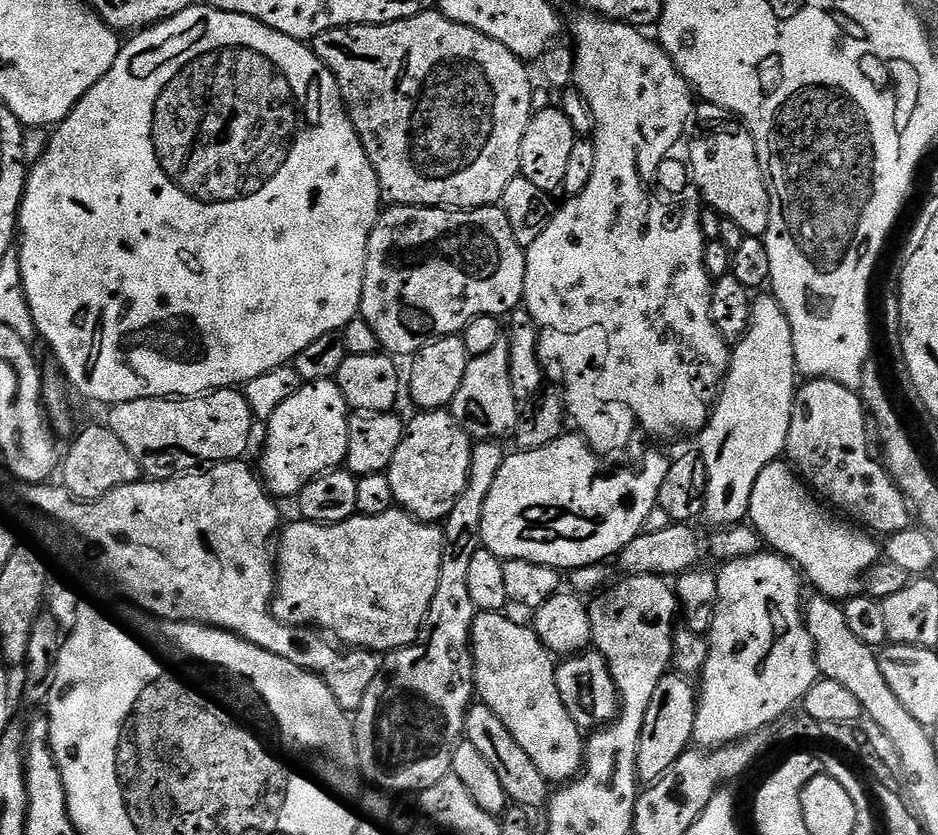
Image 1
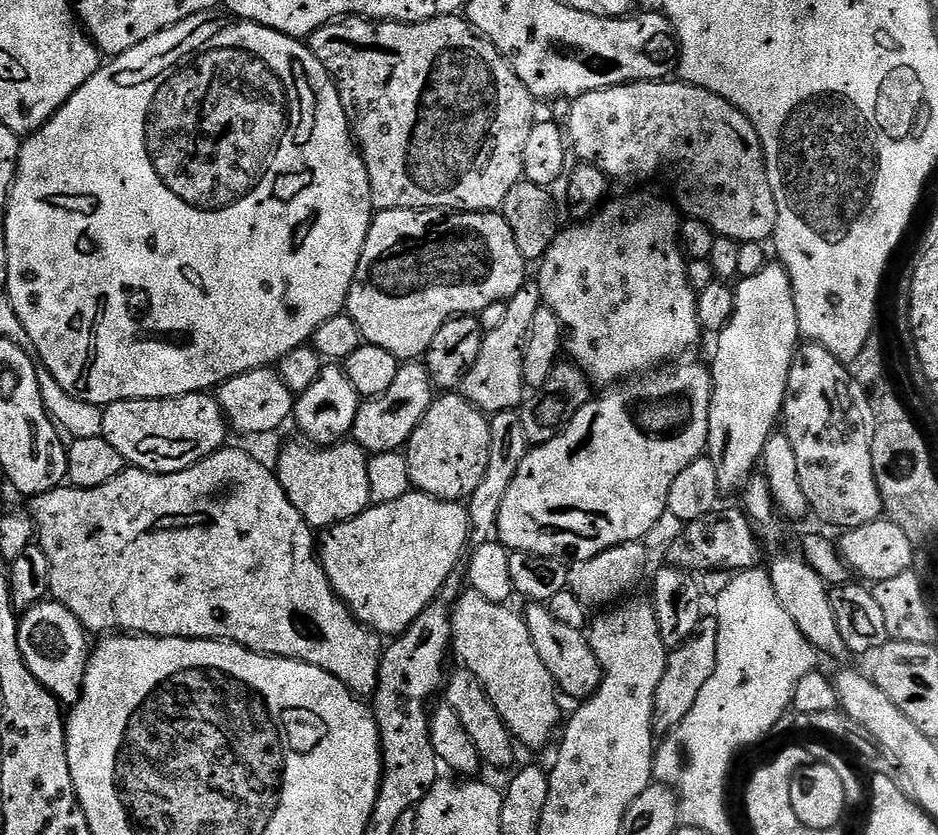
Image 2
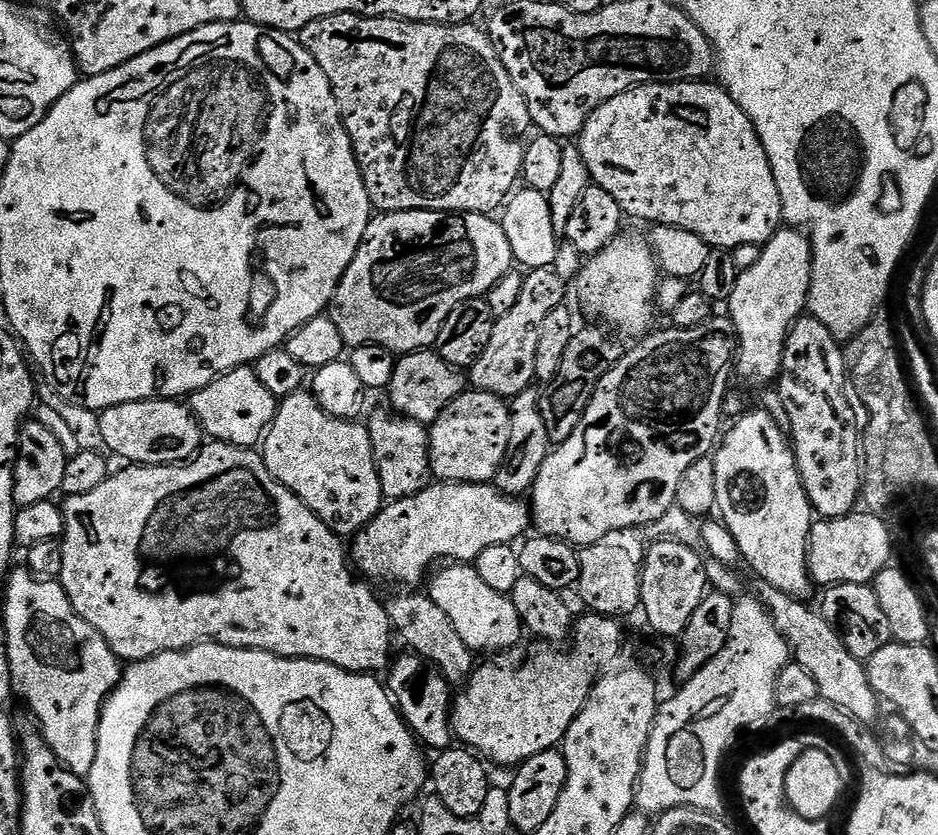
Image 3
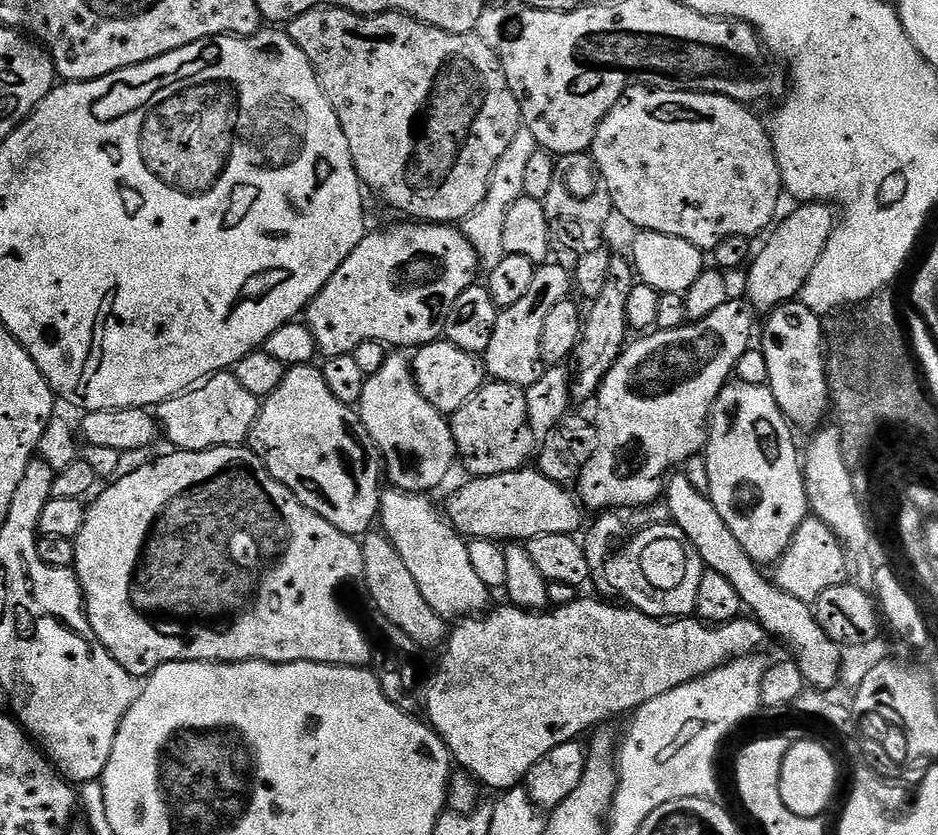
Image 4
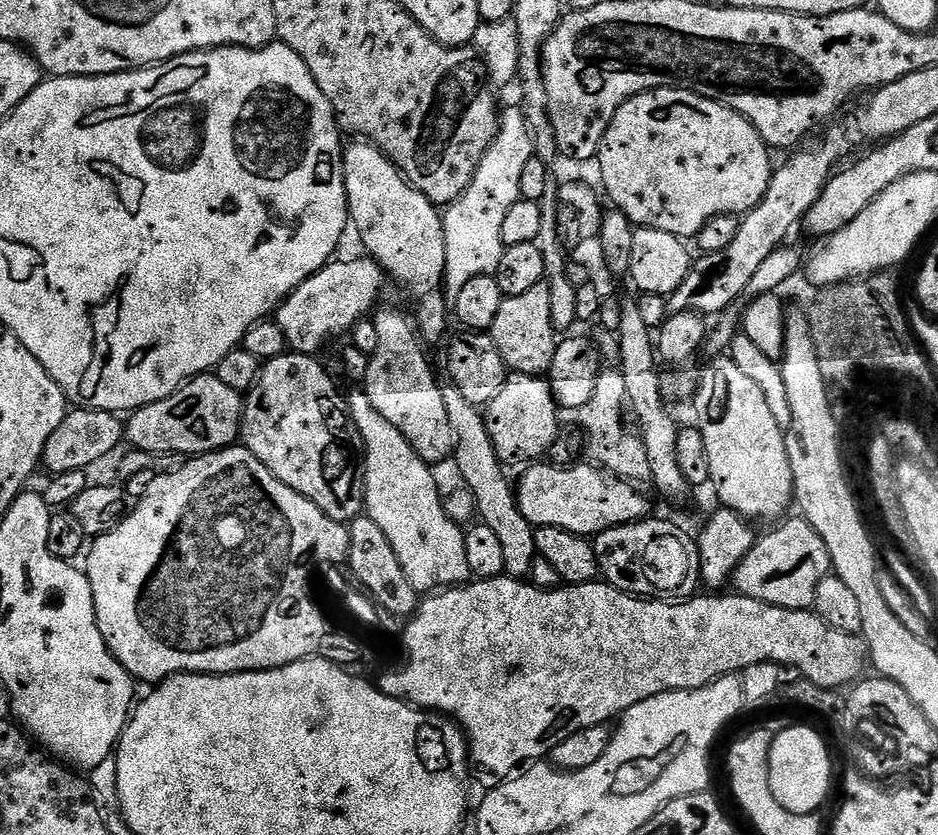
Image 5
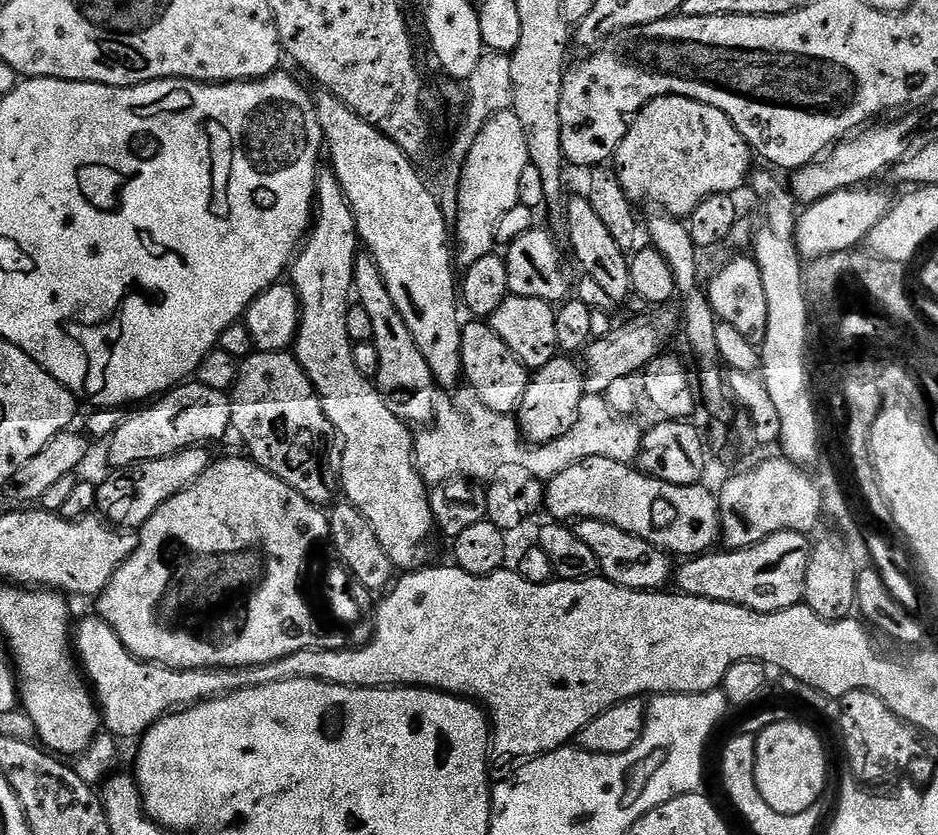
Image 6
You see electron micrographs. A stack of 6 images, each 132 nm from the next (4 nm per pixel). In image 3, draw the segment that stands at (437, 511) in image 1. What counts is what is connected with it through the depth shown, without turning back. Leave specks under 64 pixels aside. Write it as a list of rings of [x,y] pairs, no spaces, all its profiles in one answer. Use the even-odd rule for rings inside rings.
[[[466,390],[428,428],[428,453],[430,454],[430,470],[437,481],[446,484],[486,484],[495,481],[498,470],[506,458],[506,446],[510,446],[510,414],[509,401],[503,396],[495,396],[489,392]]]

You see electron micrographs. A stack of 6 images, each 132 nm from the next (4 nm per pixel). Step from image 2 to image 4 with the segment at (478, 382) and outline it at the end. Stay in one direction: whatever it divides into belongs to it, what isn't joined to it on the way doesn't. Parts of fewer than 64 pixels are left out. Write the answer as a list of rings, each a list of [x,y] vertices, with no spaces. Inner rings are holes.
[[[545,262],[536,269],[534,283],[530,290],[514,306],[497,311],[494,334],[490,334],[490,346],[482,353],[487,375],[493,381],[502,384],[513,384],[527,389],[538,378],[542,378],[545,362],[542,358],[542,326],[546,314],[562,299],[571,297],[574,292],[574,276],[560,264]]]

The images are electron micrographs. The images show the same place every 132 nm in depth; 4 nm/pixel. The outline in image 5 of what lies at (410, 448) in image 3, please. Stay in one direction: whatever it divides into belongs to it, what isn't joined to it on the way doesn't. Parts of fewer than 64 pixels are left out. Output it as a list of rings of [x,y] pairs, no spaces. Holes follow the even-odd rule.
[[[392,308],[379,312],[374,316],[378,326],[378,350],[374,350],[368,361],[363,391],[370,398],[370,406],[374,406],[390,426],[402,430],[402,438],[410,442],[412,449],[429,466],[437,466],[456,451],[454,430],[450,426],[450,417],[446,415],[446,402],[442,402],[442,387],[436,384],[436,376],[424,353],[425,345],[413,321]]]

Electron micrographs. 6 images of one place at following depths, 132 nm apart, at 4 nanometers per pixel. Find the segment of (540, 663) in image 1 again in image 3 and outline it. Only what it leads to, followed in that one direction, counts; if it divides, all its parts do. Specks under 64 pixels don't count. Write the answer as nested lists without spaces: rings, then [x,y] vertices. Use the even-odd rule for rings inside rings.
[[[452,562],[444,567],[439,569],[441,572],[436,577],[431,577],[430,595],[433,602],[445,612],[446,618],[450,618],[462,642],[466,642],[466,646],[476,654],[500,654],[496,652],[514,647],[520,640],[522,625],[511,595],[494,590],[478,575],[478,570],[471,563]]]

